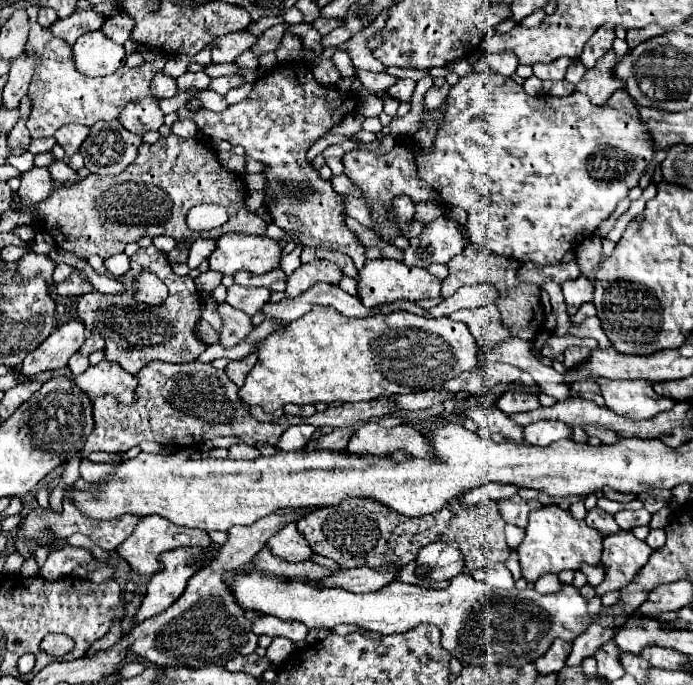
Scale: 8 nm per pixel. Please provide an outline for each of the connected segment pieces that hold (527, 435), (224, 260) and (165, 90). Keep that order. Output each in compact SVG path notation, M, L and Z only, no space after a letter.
M538 421L524 427L524 441L540 447L568 437L570 437L570 427L564 425L562 421Z
M226 233L218 239L214 239L216 249L210 253L208 261L210 261L210 269L218 271L222 275L236 275L240 271L246 273L266 273L268 269L276 269L280 267L280 245L270 239L270 237L252 237L252 235L238 235L238 233Z
M158 73L152 83L150 83L150 89L154 93L154 97L158 99L164 99L164 97L174 97L178 91L176 91L176 79L172 77L166 77L164 73Z

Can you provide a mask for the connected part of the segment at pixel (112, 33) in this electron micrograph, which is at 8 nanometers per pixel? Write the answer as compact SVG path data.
M118 13L114 17L106 17L104 25L102 25L102 33L112 39L114 43L124 45L130 39L130 31L132 31L132 19L124 13Z

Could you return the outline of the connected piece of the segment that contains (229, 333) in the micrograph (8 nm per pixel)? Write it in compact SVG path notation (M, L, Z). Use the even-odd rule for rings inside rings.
M216 303L216 311L224 321L224 329L220 333L220 345L226 349L244 341L250 335L250 331L254 329L252 321L246 313L240 313L240 311L228 307L226 303Z

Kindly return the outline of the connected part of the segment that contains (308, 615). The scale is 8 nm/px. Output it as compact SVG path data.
M246 573L246 575L236 575L234 581L230 583L230 589L236 597L236 601L240 601L240 605L246 611L258 611L262 615L276 615L280 619L292 619L292 621L302 621L304 625L308 625L310 629L314 627L336 627L342 623L356 623L364 629L370 631L378 631L378 633L404 633L410 631L414 627L418 627L420 623L428 623L428 625L436 625L442 631L442 647L454 655L456 659L460 659L464 665L482 665L482 663L498 663L498 665L512 665L512 667L520 667L524 663L534 661L536 657L540 657L540 653L544 653L544 649L548 649L548 645L560 637L564 641L574 641L578 635L582 635L590 623L602 615L608 615L612 611L612 607L602 607L600 613L592 615L588 611L588 601L578 593L578 589L570 583L562 583L560 591L550 593L550 595L542 595L536 593L534 589L526 589L520 593L514 593L512 597L498 597L492 595L488 597L488 583L484 581L476 581L472 575L456 575L448 581L448 587L424 587L424 585L406 585L400 581L392 581L388 585L384 585L378 591L372 593L350 593L338 587L312 587L308 585L308 579L278 579L278 577L268 577L268 575L260 575L260 573Z

